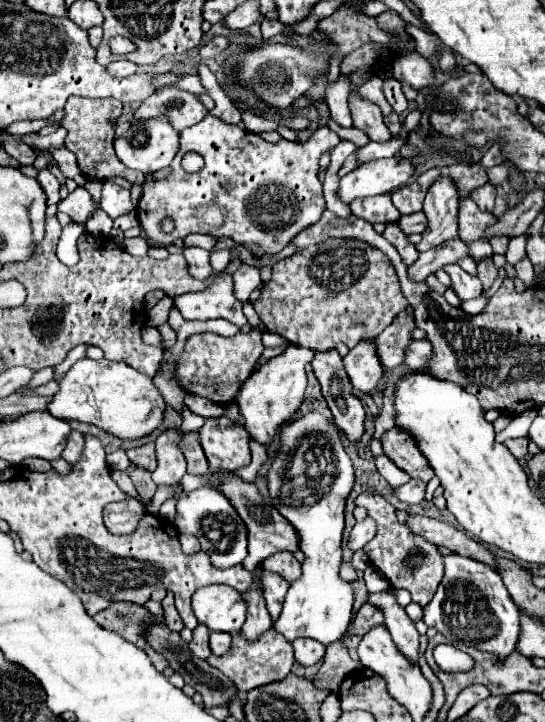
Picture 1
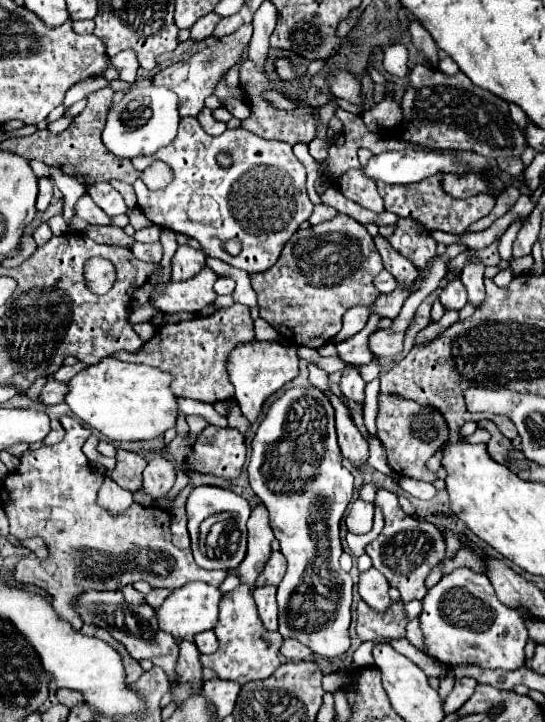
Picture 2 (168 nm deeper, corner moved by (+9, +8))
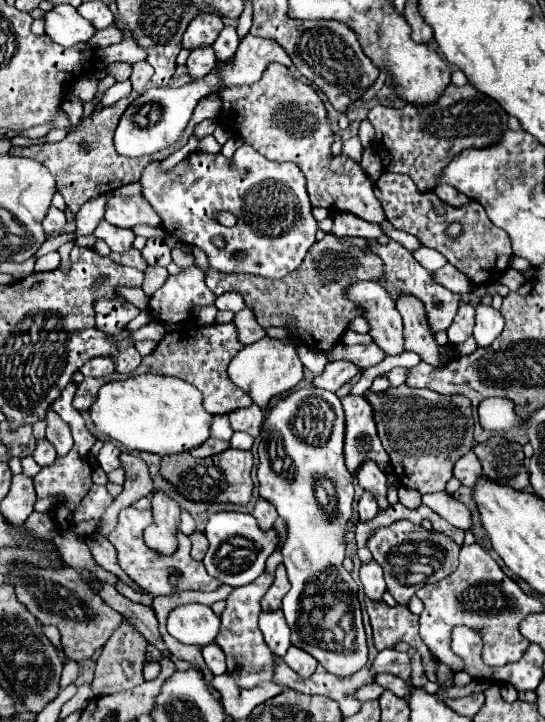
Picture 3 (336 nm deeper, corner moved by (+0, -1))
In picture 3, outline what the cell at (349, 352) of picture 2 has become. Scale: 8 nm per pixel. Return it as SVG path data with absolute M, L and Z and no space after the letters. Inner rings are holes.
M328 362L322 376L314 378L314 386L336 392L344 382L354 378L358 372L360 368L354 362Z

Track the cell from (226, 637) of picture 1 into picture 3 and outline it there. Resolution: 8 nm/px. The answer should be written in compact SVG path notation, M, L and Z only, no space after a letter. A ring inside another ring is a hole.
M216 642L204 646L202 656L204 656L204 662L208 664L208 668L214 674L224 674L226 672L226 658L224 658L224 652L220 650L220 646L216 646Z

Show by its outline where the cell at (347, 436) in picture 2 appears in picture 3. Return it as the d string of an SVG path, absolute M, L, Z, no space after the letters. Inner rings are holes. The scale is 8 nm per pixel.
M364 462L364 466L360 466L360 470L356 470L356 480L364 490L374 494L380 508L388 506L388 500L386 500L386 476L376 466L376 462Z

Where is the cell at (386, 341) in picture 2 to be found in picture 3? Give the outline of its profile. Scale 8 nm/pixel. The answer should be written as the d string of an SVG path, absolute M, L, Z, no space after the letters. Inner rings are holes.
M336 344L332 350L324 352L328 360L350 360L350 362L356 362L362 370L370 368L370 366L376 366L380 364L386 354L384 350L380 350L380 346L376 344L368 344L368 346L342 346L342 344Z

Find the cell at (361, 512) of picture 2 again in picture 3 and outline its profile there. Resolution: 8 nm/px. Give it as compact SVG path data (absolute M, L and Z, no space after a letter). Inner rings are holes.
M364 492L362 498L358 500L358 514L360 514L360 522L370 522L378 512L378 504L374 500L374 496L370 492Z

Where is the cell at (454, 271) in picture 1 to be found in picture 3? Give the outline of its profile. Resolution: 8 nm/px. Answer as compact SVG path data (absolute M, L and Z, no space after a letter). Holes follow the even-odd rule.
M462 304L456 312L456 318L452 326L448 328L448 342L450 344L460 344L464 342L474 330L474 306L472 304Z

